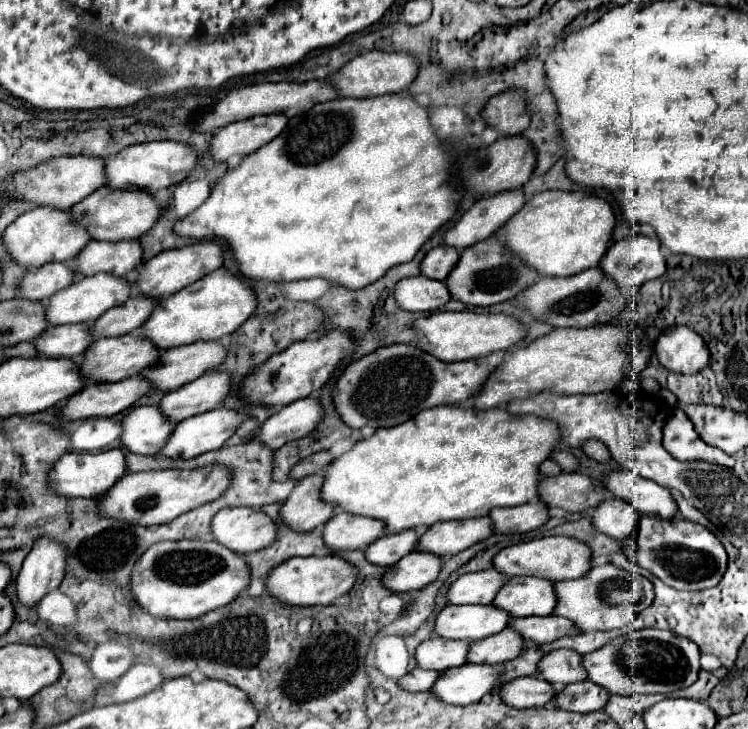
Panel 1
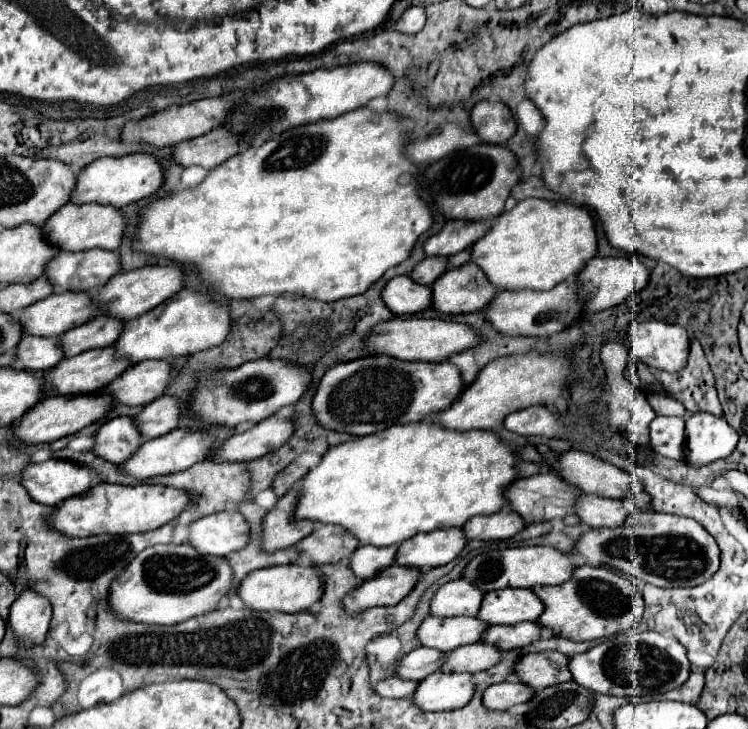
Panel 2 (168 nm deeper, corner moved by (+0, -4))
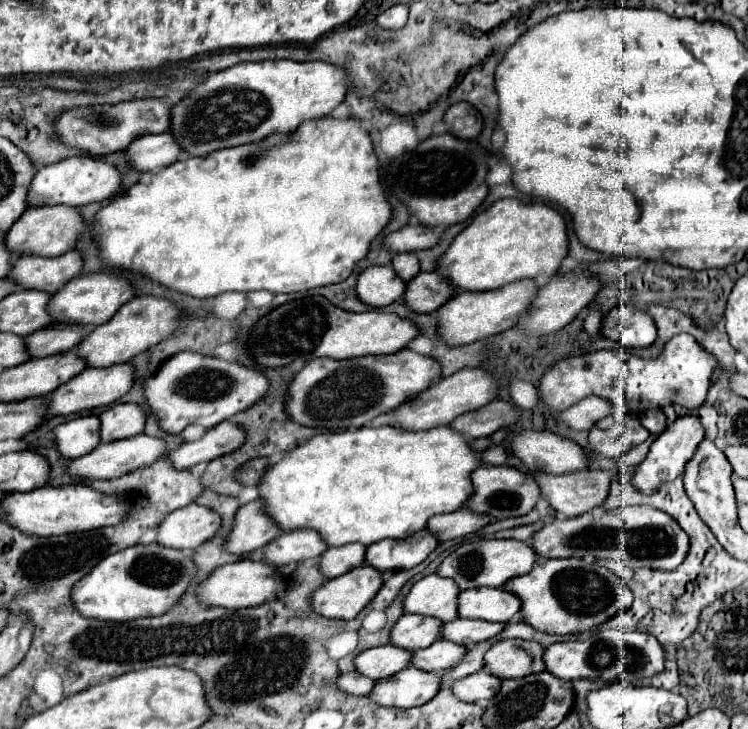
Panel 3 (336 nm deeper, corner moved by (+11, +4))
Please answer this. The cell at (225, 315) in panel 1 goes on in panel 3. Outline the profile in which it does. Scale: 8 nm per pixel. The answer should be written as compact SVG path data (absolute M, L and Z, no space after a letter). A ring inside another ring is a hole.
M136 296L130 302L126 302L106 324L96 326L88 336L84 336L74 352L90 368L106 368L112 364L128 362L136 354L150 350L160 340L168 338L168 334L178 326L178 316L180 316L180 310L164 298Z

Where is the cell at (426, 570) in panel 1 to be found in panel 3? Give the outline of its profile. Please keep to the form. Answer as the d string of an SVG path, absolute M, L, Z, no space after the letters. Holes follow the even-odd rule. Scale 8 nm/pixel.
M360 566L328 580L310 596L312 610L326 618L352 620L376 596L382 586L382 574L370 566Z

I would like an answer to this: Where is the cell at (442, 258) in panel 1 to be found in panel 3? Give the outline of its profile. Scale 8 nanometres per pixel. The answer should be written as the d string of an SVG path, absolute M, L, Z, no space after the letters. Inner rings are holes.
M412 252L410 254L396 254L392 258L392 268L396 270L396 276L402 278L404 282L408 282L410 278L414 278L420 272L418 258Z

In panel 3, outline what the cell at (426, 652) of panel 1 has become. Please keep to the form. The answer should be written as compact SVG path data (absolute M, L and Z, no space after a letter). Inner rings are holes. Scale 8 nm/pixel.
M392 644L376 646L360 652L358 658L354 658L354 668L372 680L382 680L406 668L410 656L412 652Z

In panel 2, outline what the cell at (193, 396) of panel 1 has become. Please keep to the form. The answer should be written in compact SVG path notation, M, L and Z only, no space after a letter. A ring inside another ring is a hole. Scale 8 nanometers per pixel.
M161 396L147 404L141 414L137 414L137 428L145 440L159 438L179 426L183 416L183 406L175 396Z

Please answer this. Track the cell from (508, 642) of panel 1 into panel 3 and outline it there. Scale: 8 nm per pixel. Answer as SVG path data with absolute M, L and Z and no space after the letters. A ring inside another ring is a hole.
M436 640L432 646L424 650L416 650L410 658L410 664L418 670L426 672L444 672L448 666L454 666L460 662L460 654L464 654L464 646L448 642L448 640Z

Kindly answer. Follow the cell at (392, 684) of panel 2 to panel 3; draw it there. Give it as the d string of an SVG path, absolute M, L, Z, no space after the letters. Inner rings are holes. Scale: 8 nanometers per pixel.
M346 672L346 674L340 674L336 678L336 686L342 692L348 692L352 696L366 696L366 694L370 694L374 684L376 684L374 680L364 678L362 674L356 674L356 672Z

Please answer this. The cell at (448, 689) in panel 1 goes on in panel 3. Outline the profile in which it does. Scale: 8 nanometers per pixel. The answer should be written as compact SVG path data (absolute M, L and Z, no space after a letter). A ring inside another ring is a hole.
M406 666L392 678L376 682L368 698L378 706L414 708L432 700L432 694L436 694L438 686L438 674L428 674L424 670L416 670L414 666Z

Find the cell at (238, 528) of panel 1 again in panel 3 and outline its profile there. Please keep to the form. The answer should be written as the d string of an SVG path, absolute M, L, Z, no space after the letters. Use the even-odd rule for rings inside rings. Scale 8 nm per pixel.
M188 504L170 512L158 526L156 542L166 548L196 550L220 528L220 516L200 504Z

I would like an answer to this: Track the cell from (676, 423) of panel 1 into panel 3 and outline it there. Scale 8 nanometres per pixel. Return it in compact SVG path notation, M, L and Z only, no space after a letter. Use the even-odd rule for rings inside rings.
M652 410L652 414L642 414L640 422L644 428L650 430L650 434L662 434L666 430L666 416L662 410Z

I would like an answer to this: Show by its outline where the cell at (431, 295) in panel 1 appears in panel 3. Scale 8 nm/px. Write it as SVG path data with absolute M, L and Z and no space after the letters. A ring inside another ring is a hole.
M368 266L358 274L356 296L360 302L382 308L402 298L404 282L392 274L392 266Z

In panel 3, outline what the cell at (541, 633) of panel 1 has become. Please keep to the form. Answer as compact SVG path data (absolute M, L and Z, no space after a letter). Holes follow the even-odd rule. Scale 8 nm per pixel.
M456 618L452 622L444 622L440 628L440 638L450 640L454 644L462 644L466 648L474 646L476 642L484 642L496 636L504 628L500 622L486 622L486 620L464 620Z

